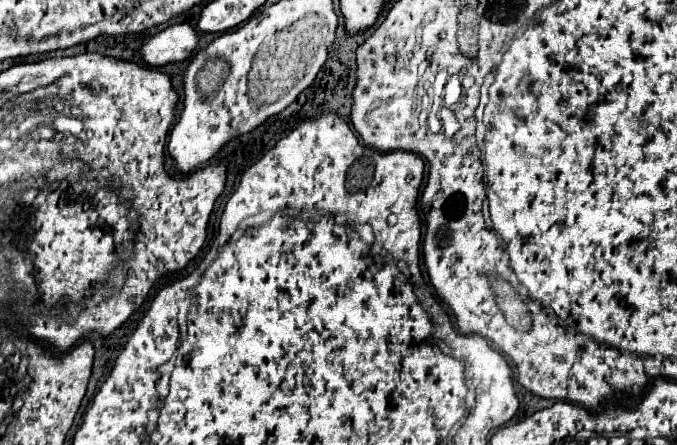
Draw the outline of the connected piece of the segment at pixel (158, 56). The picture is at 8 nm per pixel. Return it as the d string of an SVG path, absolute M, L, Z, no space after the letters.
M175 24L149 38L141 56L149 66L165 66L169 62L187 60L199 44L199 32L191 24Z

